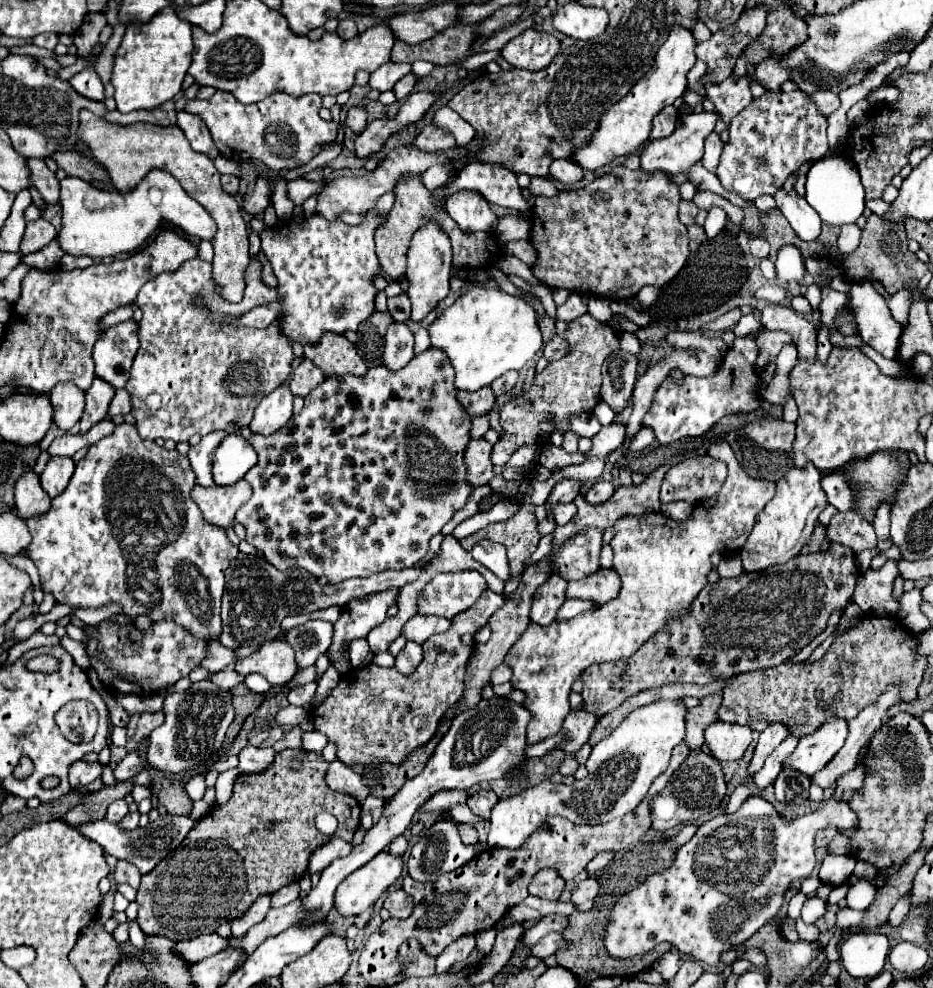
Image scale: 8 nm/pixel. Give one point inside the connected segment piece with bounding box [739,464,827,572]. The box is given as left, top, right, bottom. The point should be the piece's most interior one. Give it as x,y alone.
799,494

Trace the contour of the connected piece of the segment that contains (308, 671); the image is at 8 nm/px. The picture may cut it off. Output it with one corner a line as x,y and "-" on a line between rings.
311,666
311,668
303,668
303,670
299,670
289,686
293,688
293,686
301,686
301,684
315,682
315,680
317,680
317,666

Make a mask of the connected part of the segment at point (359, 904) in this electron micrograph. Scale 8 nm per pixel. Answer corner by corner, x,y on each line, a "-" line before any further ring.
383,850
379,856
375,856
365,866
357,868
351,876
347,876
347,880
343,880
343,884
337,888
337,894
335,894
337,910
343,916
361,914
365,908
369,908
401,876
401,872
403,872
403,856
393,856
387,850

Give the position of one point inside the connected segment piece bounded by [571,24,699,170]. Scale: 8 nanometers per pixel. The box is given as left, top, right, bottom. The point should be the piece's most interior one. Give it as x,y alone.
627,125

